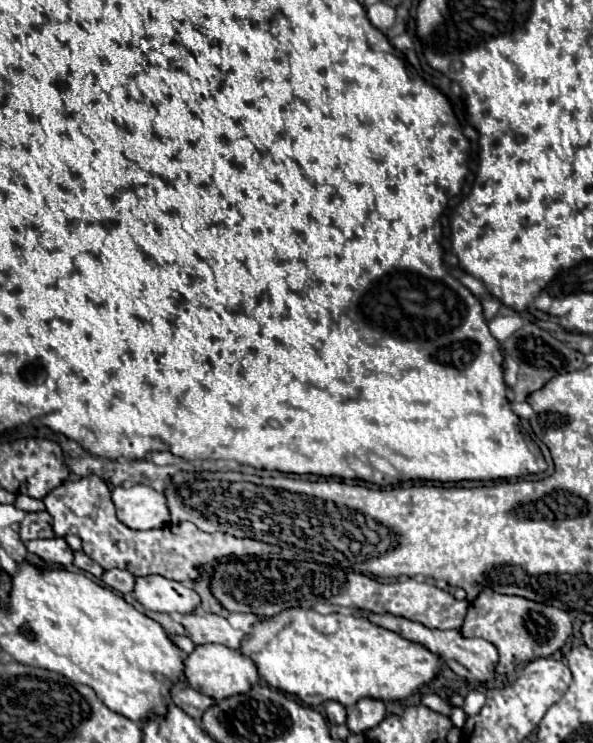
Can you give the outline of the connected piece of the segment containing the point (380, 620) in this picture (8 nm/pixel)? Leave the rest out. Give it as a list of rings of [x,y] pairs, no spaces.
[[[369,614],[369,618],[377,626],[383,626],[415,644],[421,644],[423,648],[439,656],[439,660],[447,664],[457,676],[463,676],[467,680],[477,680],[477,682],[489,682],[495,676],[493,664],[497,664],[497,650],[487,640],[463,638],[459,630],[431,630],[431,628],[425,628],[423,624],[417,624],[417,622],[399,618],[399,616],[389,616],[389,614]]]

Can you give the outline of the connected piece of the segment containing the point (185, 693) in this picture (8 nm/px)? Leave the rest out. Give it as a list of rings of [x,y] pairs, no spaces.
[[[177,682],[173,686],[173,704],[179,706],[185,714],[189,714],[193,720],[201,720],[203,714],[215,706],[215,700],[185,686],[183,682]]]

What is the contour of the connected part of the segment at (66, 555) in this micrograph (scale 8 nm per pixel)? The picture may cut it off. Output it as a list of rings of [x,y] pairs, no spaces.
[[[63,538],[53,540],[31,540],[27,542],[27,550],[35,556],[39,556],[47,564],[59,564],[69,566],[73,564],[73,550]]]

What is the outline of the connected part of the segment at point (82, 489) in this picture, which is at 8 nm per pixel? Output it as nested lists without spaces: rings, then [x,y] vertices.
[[[85,476],[77,480],[69,480],[69,484],[61,484],[61,488],[55,488],[43,498],[47,512],[53,518],[53,532],[57,536],[77,536],[81,538],[81,550],[95,560],[103,570],[109,568],[121,568],[129,570],[133,576],[149,576],[149,574],[161,574],[171,580],[185,580],[193,582],[199,576],[197,564],[215,564],[217,560],[235,556],[243,558],[247,554],[255,556],[271,556],[275,550],[269,544],[261,544],[257,540],[237,540],[235,536],[223,534],[223,532],[201,532],[191,522],[173,524],[159,530],[131,530],[125,524],[121,524],[115,516],[113,502],[111,502],[111,490],[99,476]]]

